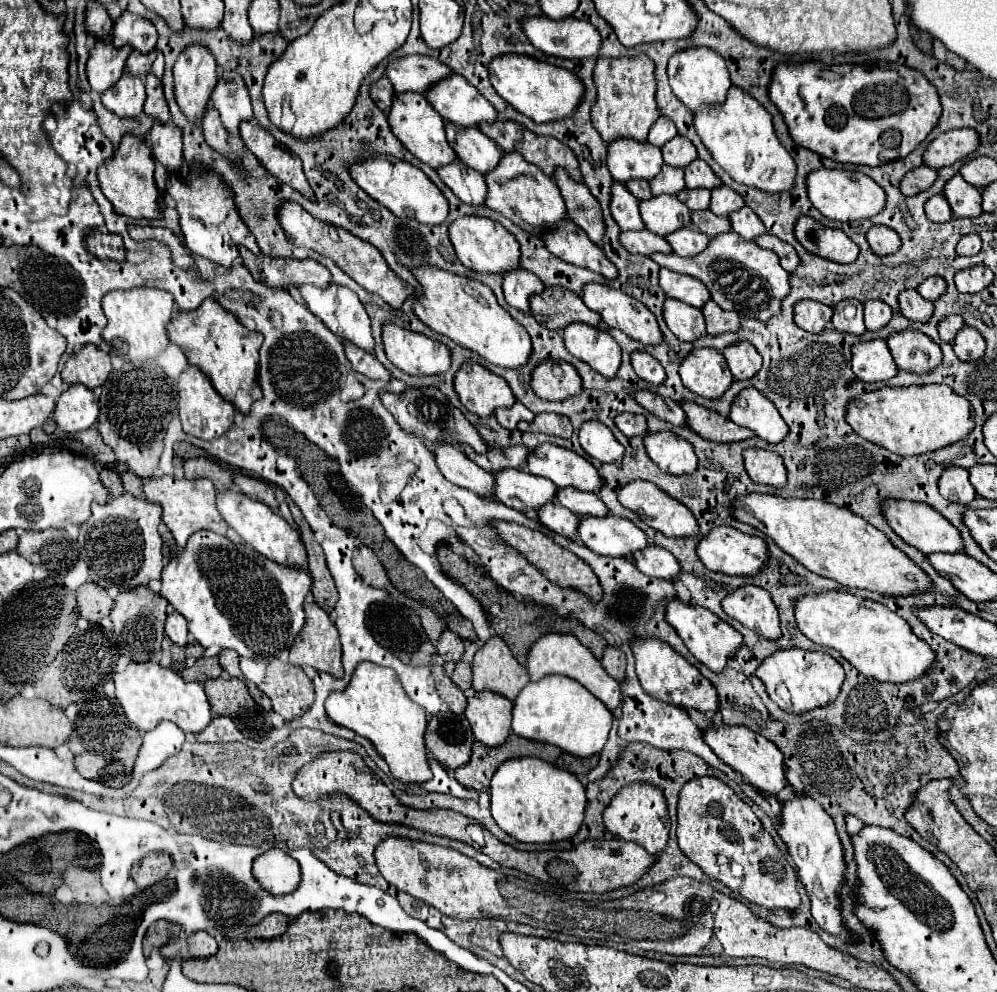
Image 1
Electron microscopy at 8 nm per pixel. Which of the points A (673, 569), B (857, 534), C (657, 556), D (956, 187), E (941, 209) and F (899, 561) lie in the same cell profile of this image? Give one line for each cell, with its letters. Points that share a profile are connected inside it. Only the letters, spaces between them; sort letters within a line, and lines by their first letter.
A C
B F
D
E

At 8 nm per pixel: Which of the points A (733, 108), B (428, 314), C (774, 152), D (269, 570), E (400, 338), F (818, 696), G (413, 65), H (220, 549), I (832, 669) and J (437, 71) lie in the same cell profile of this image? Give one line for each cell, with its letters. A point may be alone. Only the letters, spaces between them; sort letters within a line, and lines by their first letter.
A C
B
D H
E
F I
G J

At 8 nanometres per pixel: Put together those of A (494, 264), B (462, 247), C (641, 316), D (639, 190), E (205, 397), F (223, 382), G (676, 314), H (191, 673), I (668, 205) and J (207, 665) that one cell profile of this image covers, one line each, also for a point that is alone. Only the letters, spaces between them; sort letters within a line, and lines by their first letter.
A B
C
D
E
F
G
H J
I

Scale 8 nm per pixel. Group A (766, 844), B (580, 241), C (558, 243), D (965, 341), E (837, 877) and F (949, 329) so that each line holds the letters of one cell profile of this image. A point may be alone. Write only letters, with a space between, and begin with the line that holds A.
A
B C
D
E
F

